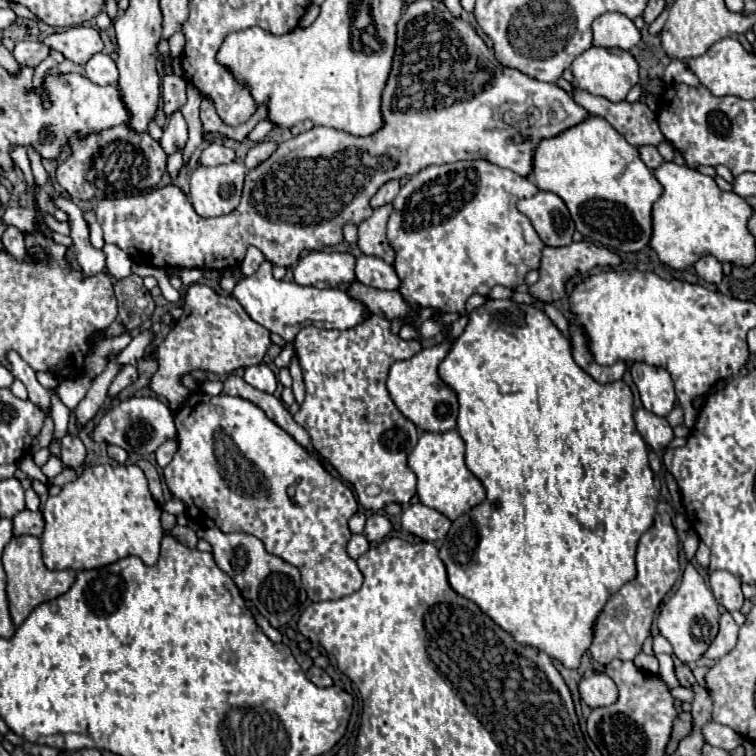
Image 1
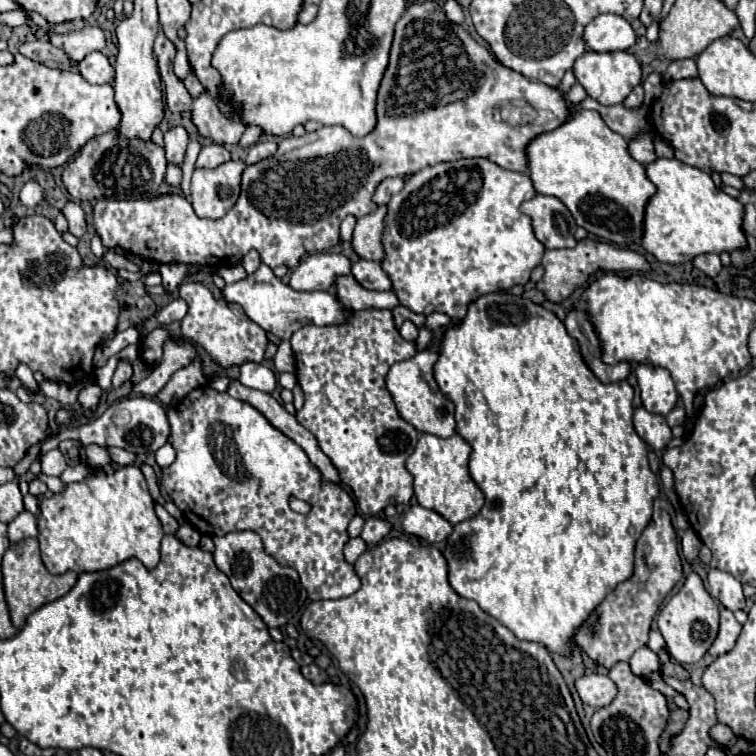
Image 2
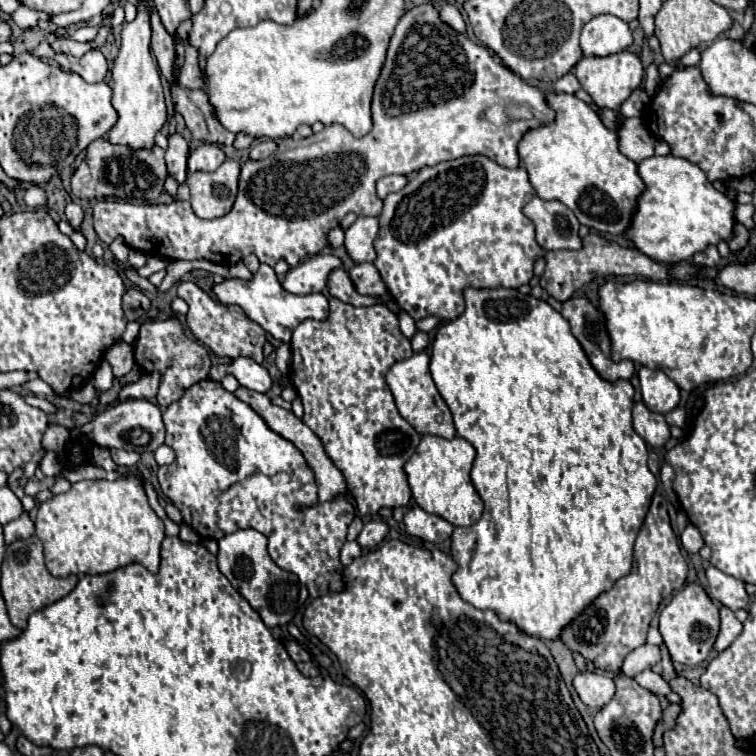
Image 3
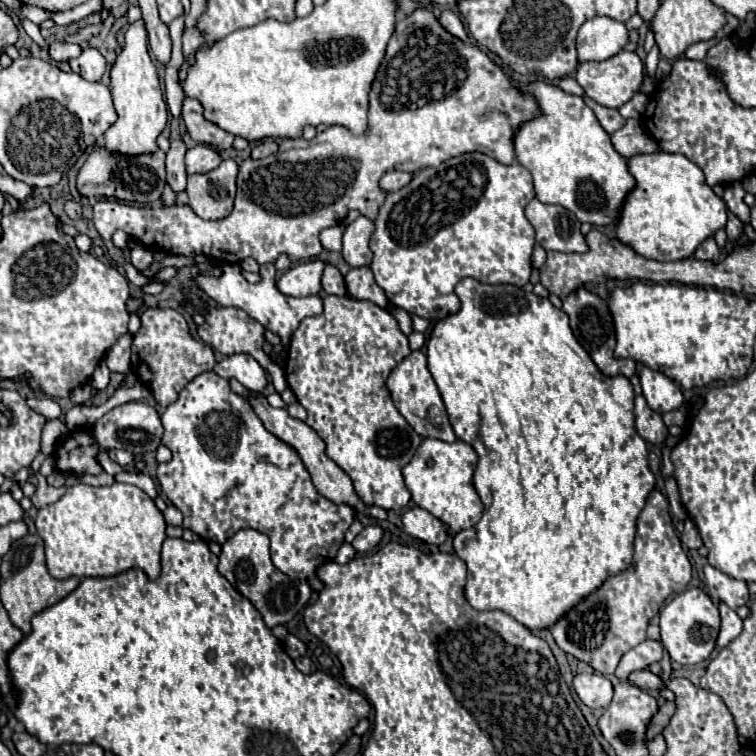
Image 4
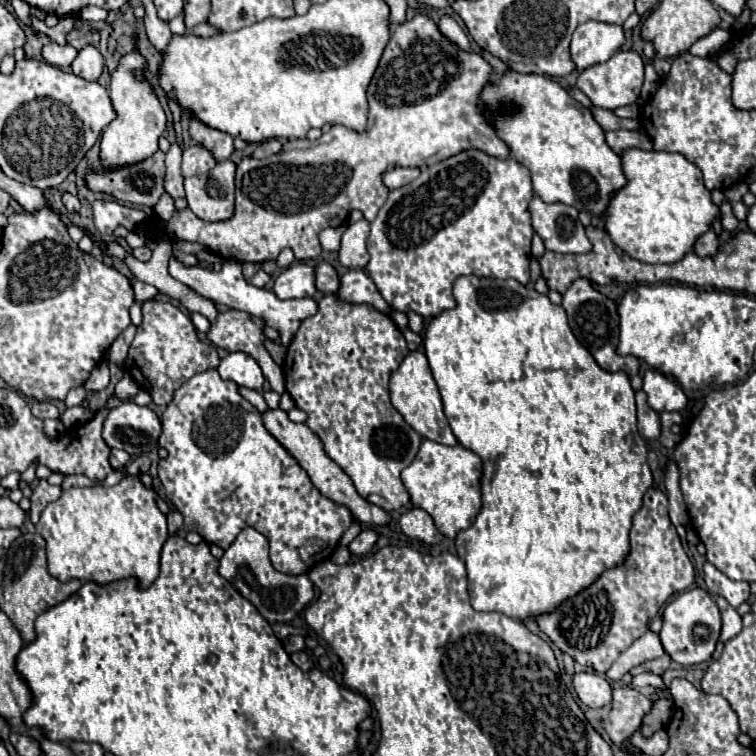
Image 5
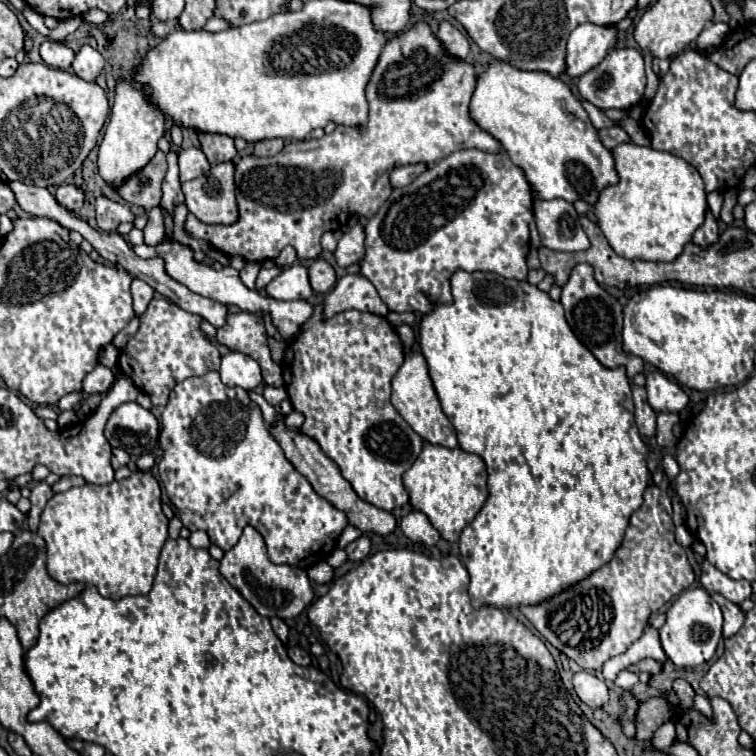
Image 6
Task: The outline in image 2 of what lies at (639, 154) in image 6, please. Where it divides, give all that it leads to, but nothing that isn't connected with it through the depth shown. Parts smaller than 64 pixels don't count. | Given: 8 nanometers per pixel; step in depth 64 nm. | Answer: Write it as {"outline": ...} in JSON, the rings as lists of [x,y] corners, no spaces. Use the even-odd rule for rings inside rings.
{"outline":[[[658,158],[652,164],[646,164],[646,176],[656,186],[656,192],[650,196],[644,210],[640,244],[656,260],[682,264],[690,262],[698,254],[720,254],[722,250],[732,252],[734,248],[746,246],[742,230],[742,202],[716,188],[706,172],[676,158]]]}

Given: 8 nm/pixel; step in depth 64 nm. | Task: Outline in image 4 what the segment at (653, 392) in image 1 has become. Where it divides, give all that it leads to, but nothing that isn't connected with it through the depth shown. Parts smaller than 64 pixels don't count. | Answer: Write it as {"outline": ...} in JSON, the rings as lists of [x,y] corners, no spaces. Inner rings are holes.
{"outline":[[[644,368],[640,372],[640,382],[642,382],[644,398],[654,412],[664,414],[670,410],[678,410],[684,404],[680,386],[674,380],[670,380],[668,376],[664,376],[662,372]]]}

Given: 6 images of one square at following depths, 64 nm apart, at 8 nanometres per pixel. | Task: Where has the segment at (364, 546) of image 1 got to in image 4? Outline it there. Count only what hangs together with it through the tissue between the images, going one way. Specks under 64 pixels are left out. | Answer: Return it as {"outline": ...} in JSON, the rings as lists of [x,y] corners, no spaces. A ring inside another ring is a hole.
{"outline":[[[342,544],[336,558],[334,558],[334,562],[336,564],[346,564],[346,562],[350,562],[354,558],[354,554],[356,554],[356,550],[352,548],[352,544]]]}

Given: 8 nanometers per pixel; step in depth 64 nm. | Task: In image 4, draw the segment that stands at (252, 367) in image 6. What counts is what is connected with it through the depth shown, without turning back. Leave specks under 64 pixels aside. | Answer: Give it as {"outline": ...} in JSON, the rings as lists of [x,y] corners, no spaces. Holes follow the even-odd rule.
{"outline":[[[232,354],[214,366],[214,372],[222,378],[234,378],[252,392],[262,392],[266,388],[266,372],[248,354]]]}

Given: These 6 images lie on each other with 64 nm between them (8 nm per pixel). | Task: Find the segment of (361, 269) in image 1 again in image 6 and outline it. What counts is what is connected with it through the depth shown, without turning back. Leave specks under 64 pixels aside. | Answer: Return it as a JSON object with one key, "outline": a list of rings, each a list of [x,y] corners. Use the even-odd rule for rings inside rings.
{"outline":[[[346,274],[332,288],[332,292],[322,300],[324,320],[346,310],[362,310],[362,312],[372,312],[378,316],[388,314],[388,308],[380,300],[376,288],[360,274]]]}

